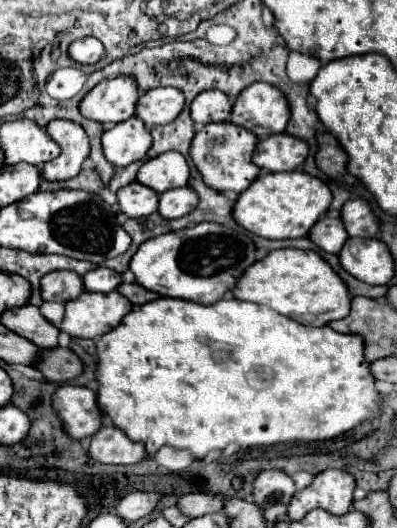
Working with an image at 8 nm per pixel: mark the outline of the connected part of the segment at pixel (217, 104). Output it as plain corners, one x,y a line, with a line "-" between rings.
216,89
204,91
190,103
190,119
198,125
208,125
216,121
226,121
232,111
230,99

